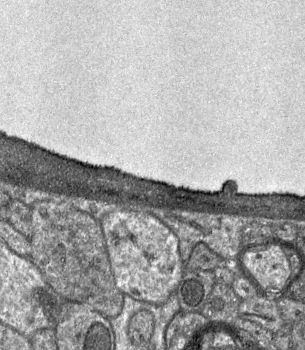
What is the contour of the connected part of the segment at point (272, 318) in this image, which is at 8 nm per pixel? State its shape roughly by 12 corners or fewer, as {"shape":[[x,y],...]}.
{"shape":[[241,300],[240,318],[273,334],[285,325],[277,301]]}

